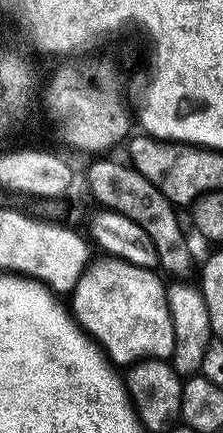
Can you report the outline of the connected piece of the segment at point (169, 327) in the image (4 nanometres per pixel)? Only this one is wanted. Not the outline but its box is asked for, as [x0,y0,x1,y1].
[71,257,175,368]

